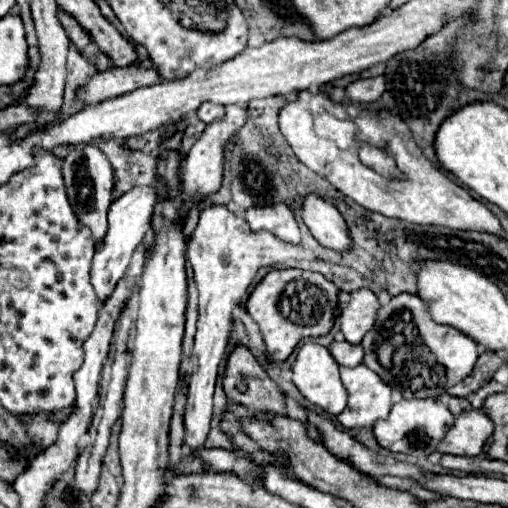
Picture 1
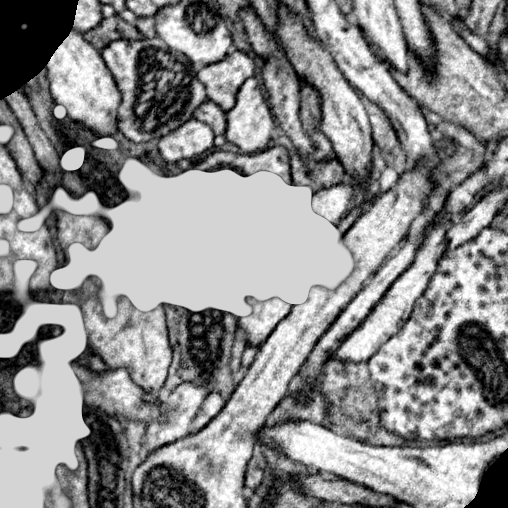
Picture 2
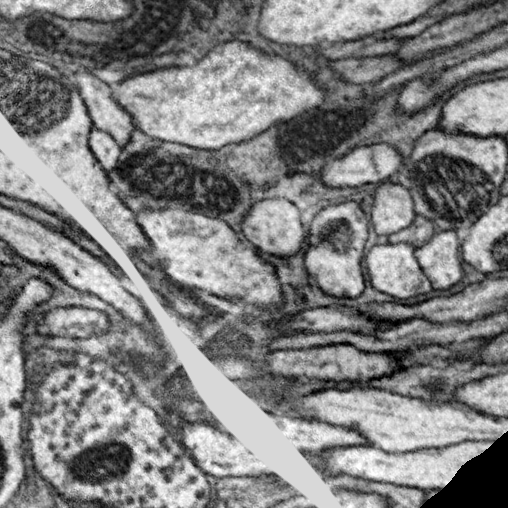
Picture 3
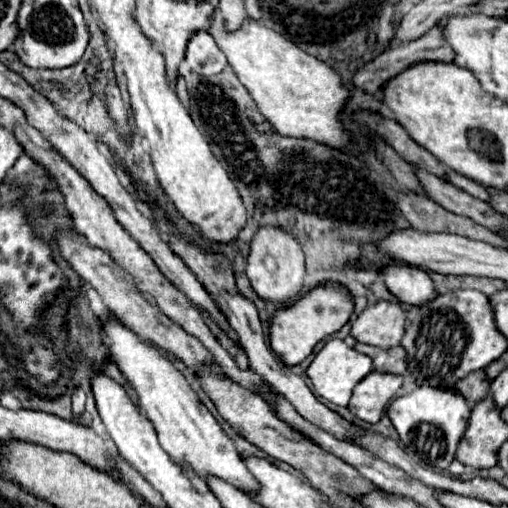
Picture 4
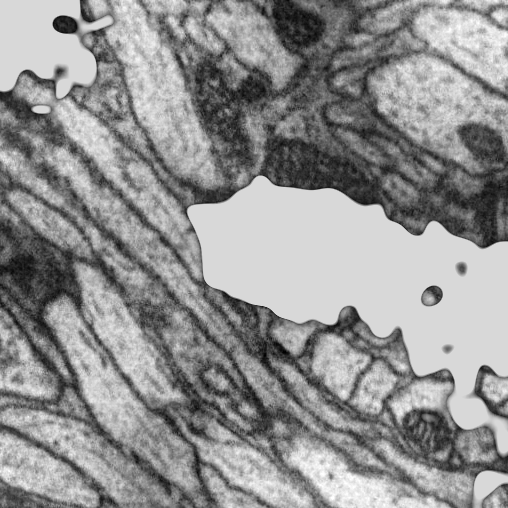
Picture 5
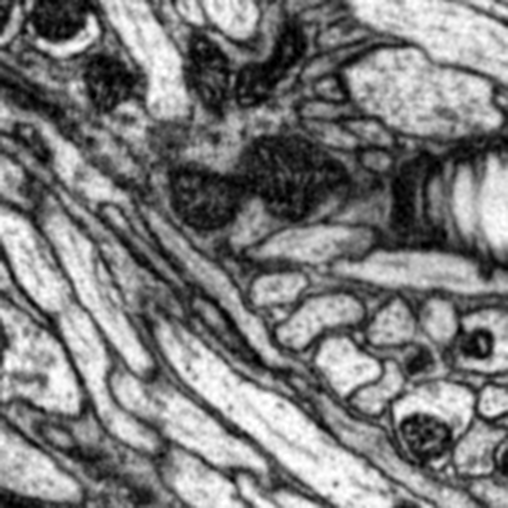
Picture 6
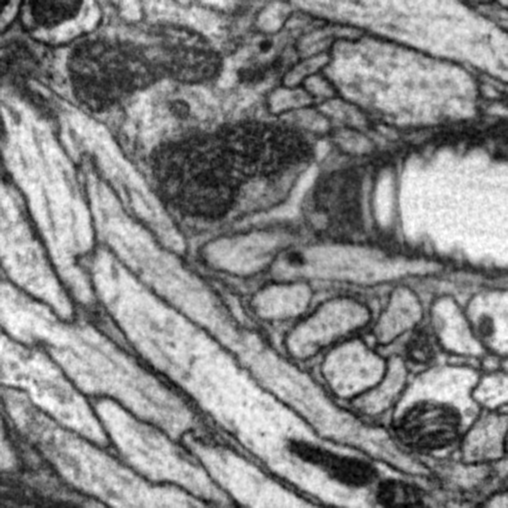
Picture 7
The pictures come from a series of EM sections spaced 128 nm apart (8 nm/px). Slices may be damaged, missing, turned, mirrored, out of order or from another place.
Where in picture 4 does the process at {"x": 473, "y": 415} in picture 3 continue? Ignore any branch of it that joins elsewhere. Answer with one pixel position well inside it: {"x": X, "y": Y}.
{"x": 185, "y": 429}

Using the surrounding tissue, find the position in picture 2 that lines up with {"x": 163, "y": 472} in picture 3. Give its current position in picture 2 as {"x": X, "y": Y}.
{"x": 465, "y": 284}

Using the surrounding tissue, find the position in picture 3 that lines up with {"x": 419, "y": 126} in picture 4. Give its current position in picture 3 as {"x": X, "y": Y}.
{"x": 296, "y": 35}

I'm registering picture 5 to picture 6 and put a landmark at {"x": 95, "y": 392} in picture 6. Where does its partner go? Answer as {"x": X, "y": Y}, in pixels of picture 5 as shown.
{"x": 89, "y": 389}

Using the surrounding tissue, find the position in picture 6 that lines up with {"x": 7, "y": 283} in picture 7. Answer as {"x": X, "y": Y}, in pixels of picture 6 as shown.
{"x": 11, "y": 276}

